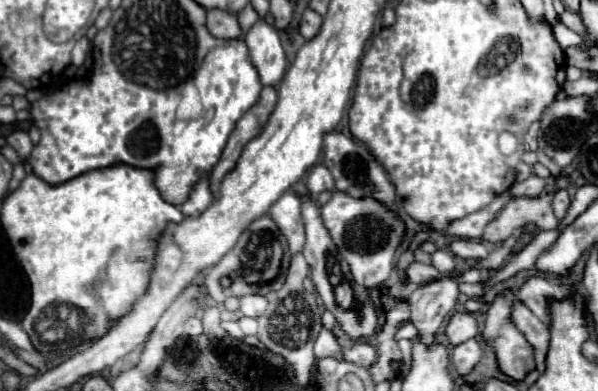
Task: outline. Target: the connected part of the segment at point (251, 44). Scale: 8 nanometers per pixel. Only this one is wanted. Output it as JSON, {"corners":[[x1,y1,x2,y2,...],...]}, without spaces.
{"corners":[[259,19,245,33,245,43,249,47,251,61,257,67,263,85,277,87,287,67,287,57,283,51,279,31,269,21]]}

